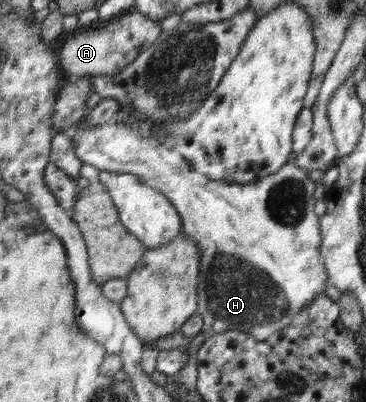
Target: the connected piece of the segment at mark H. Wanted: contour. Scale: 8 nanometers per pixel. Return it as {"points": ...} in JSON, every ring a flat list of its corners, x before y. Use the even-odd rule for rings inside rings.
{"points":[[81,120,71,126,69,133,81,162,96,166,101,171,137,175,164,194,177,209,182,220,182,232,197,243,201,252,196,313,203,319,202,332,206,336,237,330,257,340,265,340,267,336,291,324,299,311,309,307,313,297,325,294,327,272,318,256,321,247,320,217,314,211,319,191,307,170,290,161,255,183,227,183,191,169,189,161,183,159,181,153,135,133,121,122,112,121,83,129,79,127,80,124]]}

